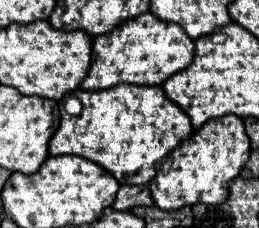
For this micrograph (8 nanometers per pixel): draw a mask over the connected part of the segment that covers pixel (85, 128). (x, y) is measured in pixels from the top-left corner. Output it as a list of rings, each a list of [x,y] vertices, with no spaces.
[[[117,84],[111,90],[99,90],[99,92],[75,90],[73,96],[79,98],[79,102],[83,104],[83,110],[77,116],[73,116],[73,114],[65,112],[65,102],[63,100],[59,102],[61,122],[49,142],[49,154],[51,156],[75,154],[75,156],[87,158],[87,160],[99,164],[109,174],[113,174],[113,178],[119,184],[147,184],[157,174],[161,158],[167,152],[171,152],[179,142],[189,138],[193,132],[187,114],[165,96],[161,86]]]

